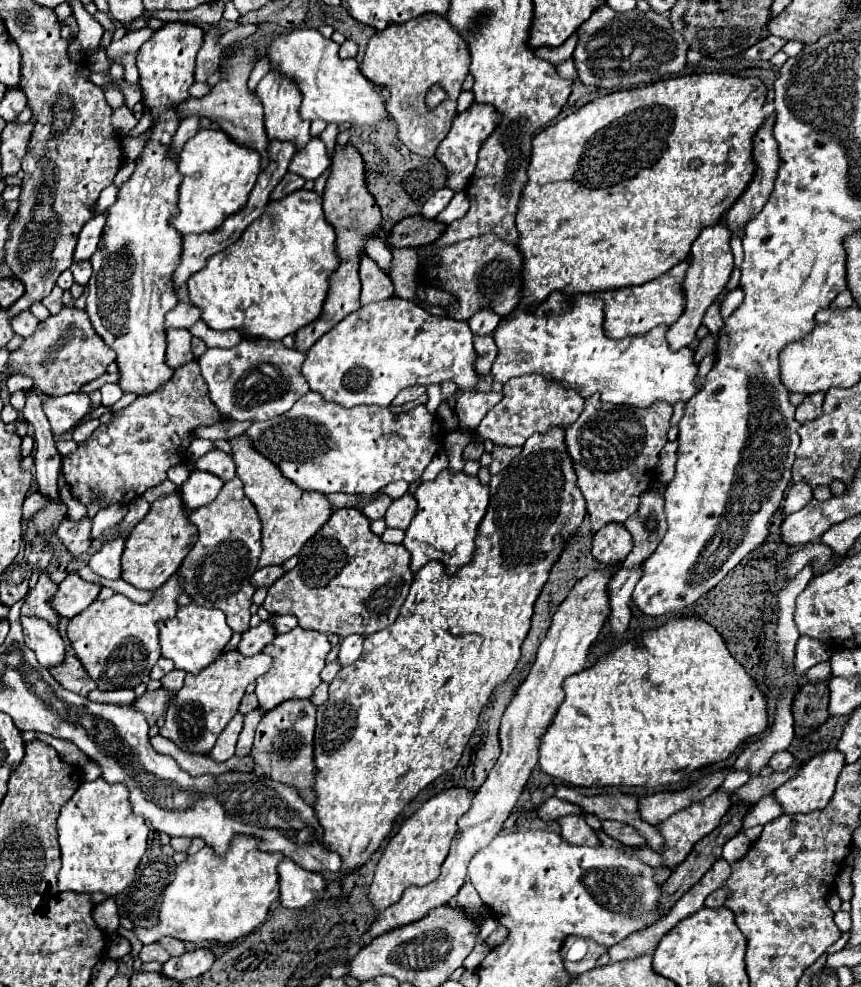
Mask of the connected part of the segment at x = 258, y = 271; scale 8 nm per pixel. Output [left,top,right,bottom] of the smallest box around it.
[187,190,339,340]

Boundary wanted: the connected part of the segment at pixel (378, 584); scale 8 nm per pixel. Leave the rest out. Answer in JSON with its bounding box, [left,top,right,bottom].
[263,508,413,636]

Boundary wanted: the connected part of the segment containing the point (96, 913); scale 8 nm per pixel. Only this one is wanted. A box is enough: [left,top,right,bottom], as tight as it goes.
[93,898,119,934]

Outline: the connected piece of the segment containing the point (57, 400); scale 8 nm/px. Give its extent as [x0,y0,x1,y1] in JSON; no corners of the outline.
[43,392,93,436]

